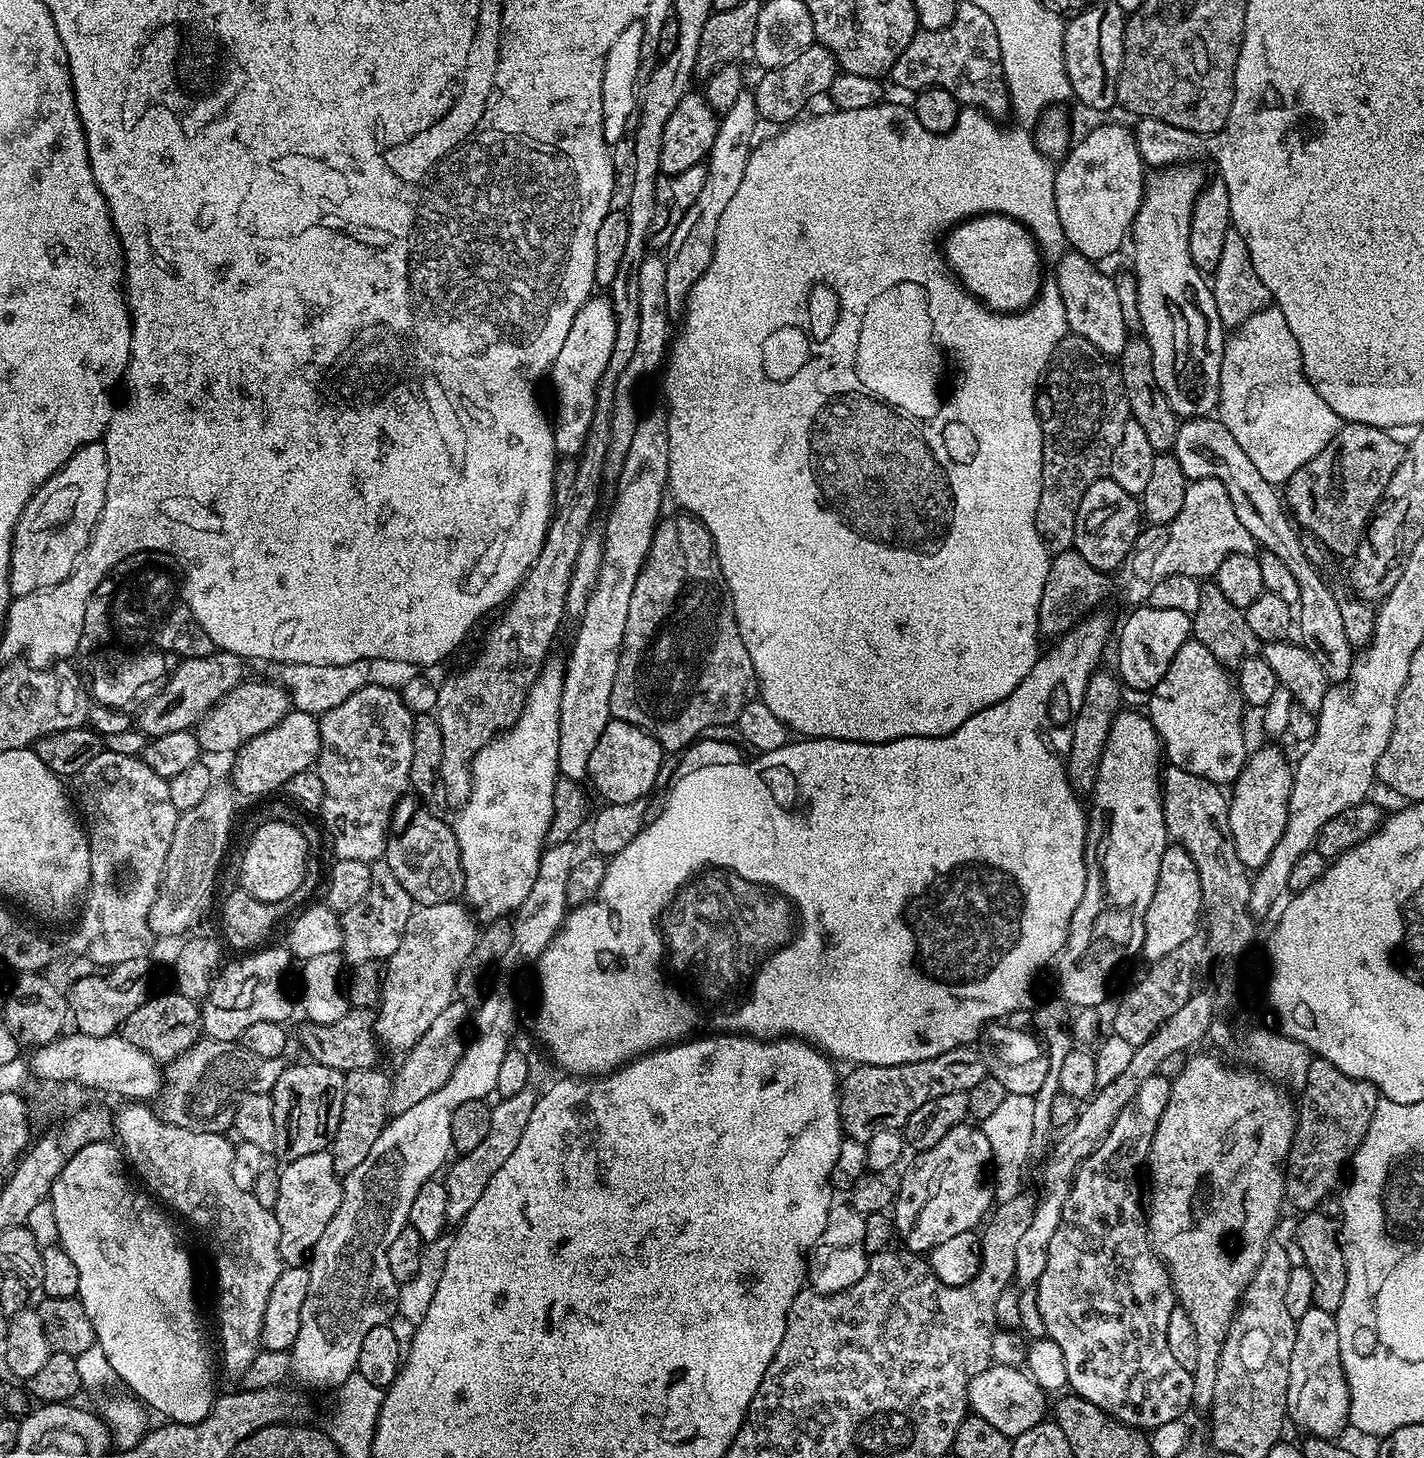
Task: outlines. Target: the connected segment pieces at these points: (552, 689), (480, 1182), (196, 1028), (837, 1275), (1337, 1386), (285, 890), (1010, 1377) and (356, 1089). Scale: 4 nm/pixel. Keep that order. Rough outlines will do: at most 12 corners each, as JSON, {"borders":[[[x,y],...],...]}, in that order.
{"borders":[[[564,670],[472,759],[455,813],[463,899],[515,913],[538,877],[562,776]],[[538,1092],[491,1105],[482,1146],[451,1161],[446,1214],[459,1222],[510,1158]],[[149,995],[122,1035],[158,1062],[202,1038],[200,1004]],[[833,1203],[808,1254],[817,1292],[849,1288],[866,1274],[864,1217]],[[1331,1312],[1296,1322],[1288,1416],[1336,1438],[1350,1394]],[[284,820],[257,826],[239,887],[282,902],[303,885],[308,840]],[[997,1362],[969,1409],[1012,1440],[1045,1421],[1045,1389]],[[344,1072],[332,1139],[336,1175],[349,1176],[390,1119],[392,1076]]]}

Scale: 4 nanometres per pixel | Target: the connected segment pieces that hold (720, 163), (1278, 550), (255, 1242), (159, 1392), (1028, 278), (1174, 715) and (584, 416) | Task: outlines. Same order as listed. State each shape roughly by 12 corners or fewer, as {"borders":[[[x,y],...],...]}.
{"borders":[[[738,94],[719,117],[706,183],[663,253],[669,313],[710,266],[760,123]],[[1216,418],[1181,419],[1188,482],[1226,486],[1238,522],[1298,582],[1299,643],[1329,681],[1354,647],[1277,485]],[[144,1102],[115,1113],[127,1163],[212,1239],[224,1368],[262,1351],[286,1267],[275,1211],[238,1190],[234,1144]],[[108,1140],[62,1166],[58,1243],[115,1379],[212,1408],[192,1260]],[[1002,212],[960,221],[944,263],[994,312],[1040,293],[1040,246]],[[1190,638],[1146,715],[1174,768],[1231,785],[1248,761],[1229,669]],[[612,301],[574,314],[554,358],[550,423],[561,457],[579,457],[614,350]]]}

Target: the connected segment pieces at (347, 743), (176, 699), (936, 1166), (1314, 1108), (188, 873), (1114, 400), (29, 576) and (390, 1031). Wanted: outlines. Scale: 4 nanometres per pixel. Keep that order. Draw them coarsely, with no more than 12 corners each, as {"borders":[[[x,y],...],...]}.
{"borders":[[[368,683],[319,722],[318,807],[375,865],[410,788],[414,714]],[[212,650],[171,669],[138,716],[155,738],[192,730],[245,679]],[[983,1127],[911,1158],[890,1215],[927,1254],[993,1207]],[[1314,1058],[1299,1089],[1284,1195],[1341,1187],[1382,1099]],[[213,783],[180,813],[148,916],[183,937],[207,914],[237,797]],[[1063,336],[1036,412],[1036,529],[1066,552],[1130,422],[1117,365]],[[105,446],[75,451],[13,525],[13,597],[75,571],[105,508]],[[460,902],[420,906],[383,965],[375,1035],[407,1054],[476,948]]]}

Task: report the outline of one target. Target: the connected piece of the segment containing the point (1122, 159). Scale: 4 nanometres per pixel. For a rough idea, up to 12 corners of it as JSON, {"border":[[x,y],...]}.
{"border":[[1100,124],[1054,178],[1068,248],[1104,262],[1130,236],[1146,165]]}

